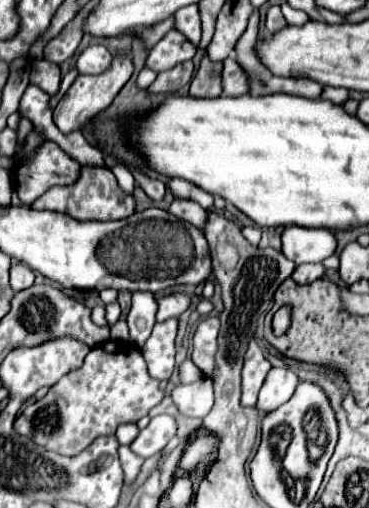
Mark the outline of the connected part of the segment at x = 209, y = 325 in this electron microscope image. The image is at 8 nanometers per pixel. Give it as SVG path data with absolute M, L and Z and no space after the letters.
M220 315L202 319L194 333L192 361L204 373L204 377L210 377L214 373L214 353L218 349L216 341L218 333L220 333Z

